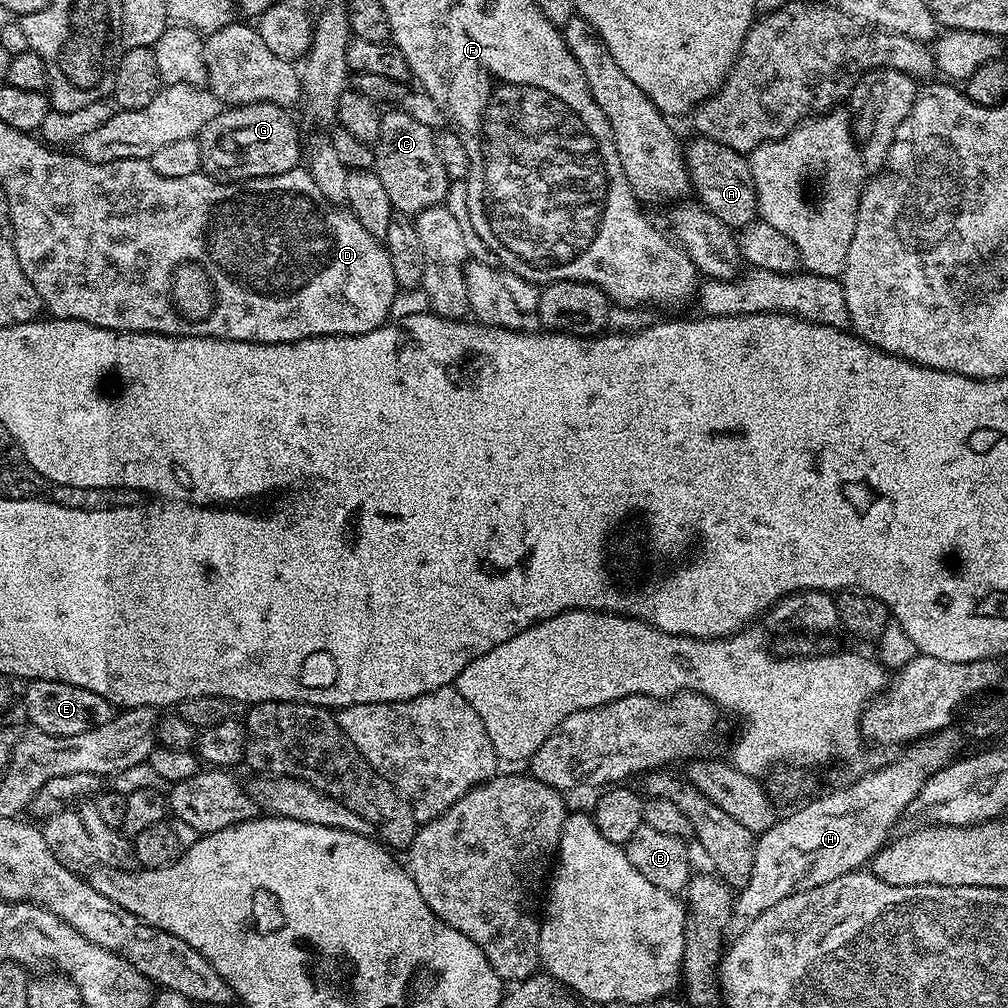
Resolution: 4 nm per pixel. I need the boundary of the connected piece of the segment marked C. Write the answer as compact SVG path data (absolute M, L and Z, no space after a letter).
M388 110L381 115L380 139L374 145L374 171L378 178L382 178L382 187L397 213L415 214L447 201L450 181L442 166L442 158L436 153L433 135L433 129L404 111Z

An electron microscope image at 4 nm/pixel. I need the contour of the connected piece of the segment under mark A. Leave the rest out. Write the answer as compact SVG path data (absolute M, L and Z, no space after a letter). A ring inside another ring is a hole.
M697 135L695 139L686 144L688 178L695 199L706 210L710 210L714 218L722 218L722 222L726 222L729 228L741 230L758 216L758 198L749 157L730 146L722 146L716 140L708 140L705 136Z

